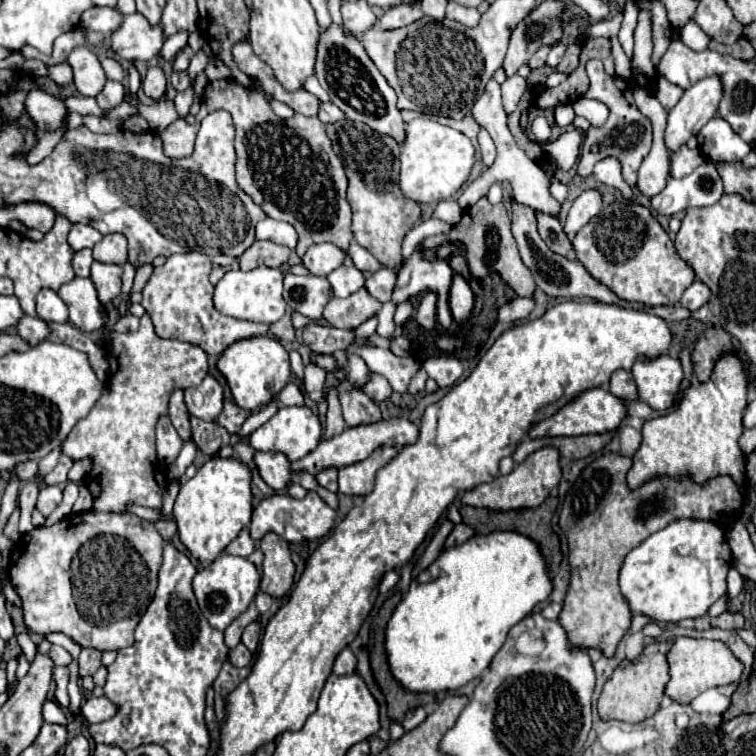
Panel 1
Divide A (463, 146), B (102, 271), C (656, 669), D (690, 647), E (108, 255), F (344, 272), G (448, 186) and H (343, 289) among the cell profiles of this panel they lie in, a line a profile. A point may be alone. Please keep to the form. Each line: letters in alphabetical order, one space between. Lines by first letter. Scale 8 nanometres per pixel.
A G
B
C
D
E
F H

